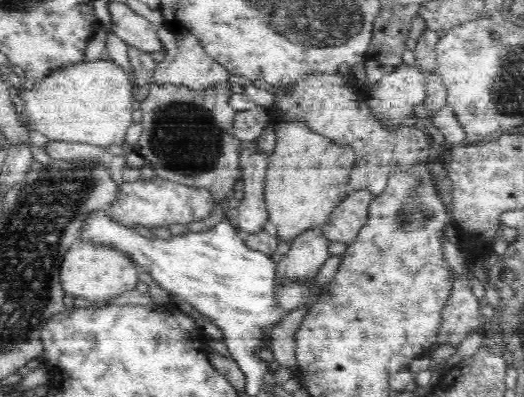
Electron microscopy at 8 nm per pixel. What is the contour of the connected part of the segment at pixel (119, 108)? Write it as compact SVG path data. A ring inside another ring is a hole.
M100 57L94 61L87 61L70 65L53 74L36 81L31 89L19 89L18 93L24 100L22 114L27 116L36 132L41 132L50 140L64 140L65 142L82 142L98 147L107 148L111 144L123 145L128 137L128 128L133 124L133 98L129 75L113 60Z

